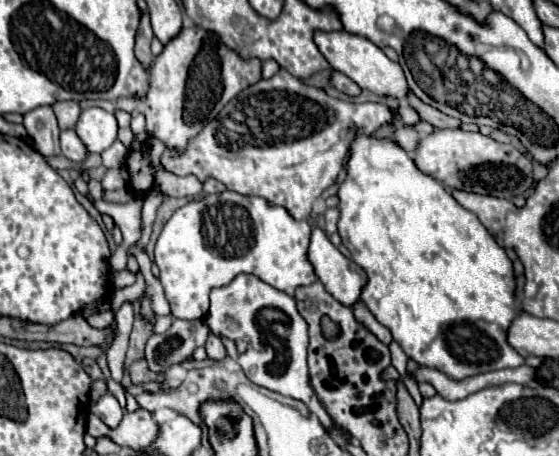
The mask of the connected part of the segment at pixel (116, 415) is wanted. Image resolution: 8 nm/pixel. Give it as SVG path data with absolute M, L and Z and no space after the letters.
M104 394L98 402L94 402L90 406L90 412L100 416L100 420L106 422L110 428L116 428L122 420L122 408L112 394Z

